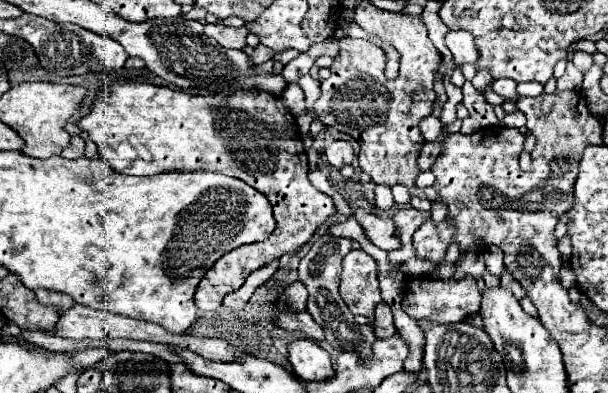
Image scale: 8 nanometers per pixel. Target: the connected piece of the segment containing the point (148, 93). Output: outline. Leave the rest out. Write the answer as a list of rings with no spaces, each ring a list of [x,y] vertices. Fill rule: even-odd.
[[[130,80],[130,82],[116,82],[116,84],[112,86],[110,92],[102,92],[102,94],[100,94],[100,98],[98,98],[96,104],[92,106],[90,114],[88,114],[86,118],[82,118],[82,120],[78,122],[78,126],[90,134],[90,138],[96,142],[96,146],[98,146],[98,150],[100,150],[100,156],[102,156],[116,172],[120,172],[120,174],[132,174],[132,176],[152,176],[152,174],[162,174],[162,172],[216,172],[216,174],[226,174],[226,176],[242,178],[246,184],[250,184],[252,188],[256,188],[258,192],[262,192],[262,194],[270,200],[272,208],[276,208],[276,230],[272,232],[270,238],[266,238],[264,242],[252,242],[252,244],[238,246],[238,248],[234,248],[234,252],[230,250],[230,252],[224,254],[220,260],[216,260],[216,264],[214,264],[214,266],[206,272],[206,276],[200,280],[200,284],[198,284],[198,288],[196,288],[196,306],[198,306],[202,312],[216,310],[216,308],[222,304],[222,298],[224,298],[228,292],[238,290],[238,288],[244,284],[244,280],[248,278],[248,274],[250,274],[252,270],[258,270],[258,268],[270,264],[272,260],[278,260],[278,256],[294,254],[296,250],[300,250],[304,244],[310,242],[310,238],[314,236],[314,232],[316,232],[322,224],[326,224],[328,218],[332,218],[332,216],[336,214],[336,206],[334,206],[332,198],[326,196],[326,194],[322,194],[322,192],[318,192],[318,190],[310,184],[310,180],[308,180],[308,160],[306,160],[306,152],[304,152],[304,150],[302,150],[302,152],[296,152],[298,144],[302,144],[302,138],[300,138],[298,130],[292,128],[292,126],[296,126],[294,116],[292,116],[292,114],[288,112],[288,108],[282,104],[282,98],[280,98],[280,96],[270,96],[268,92],[236,92],[234,96],[226,96],[224,100],[220,100],[220,104],[208,104],[208,102],[204,102],[204,98],[202,98],[200,104],[196,104],[196,96],[194,96],[194,94],[188,94],[188,92],[182,92],[182,90],[174,90],[174,88],[170,88],[170,86],[154,86],[154,84],[134,82],[134,80]]]

